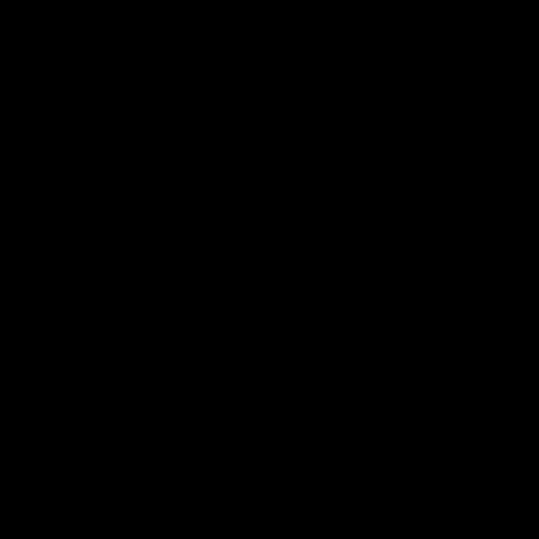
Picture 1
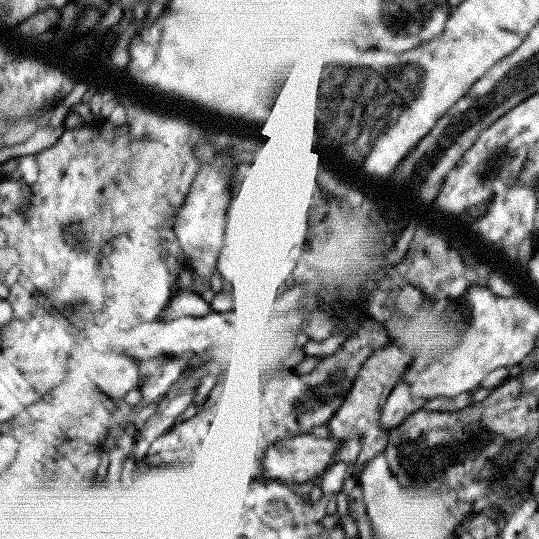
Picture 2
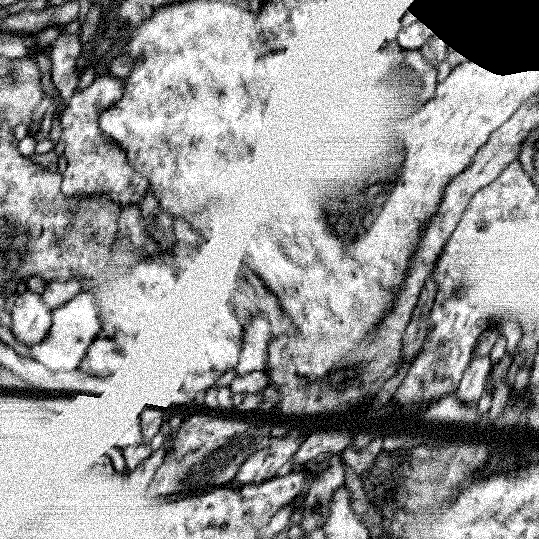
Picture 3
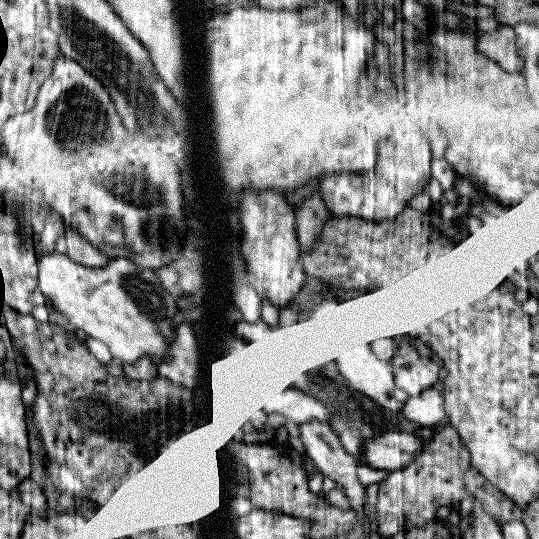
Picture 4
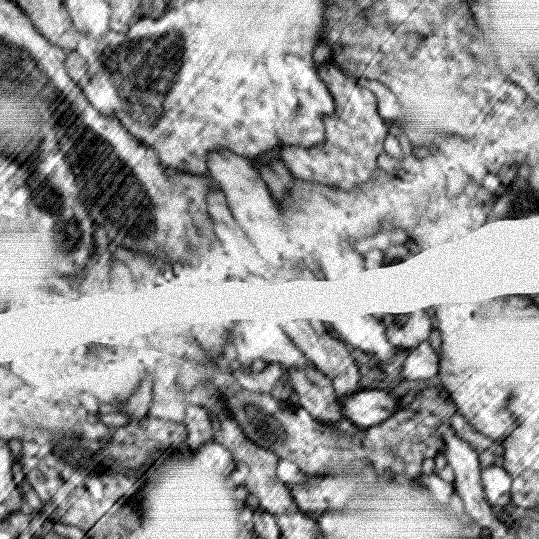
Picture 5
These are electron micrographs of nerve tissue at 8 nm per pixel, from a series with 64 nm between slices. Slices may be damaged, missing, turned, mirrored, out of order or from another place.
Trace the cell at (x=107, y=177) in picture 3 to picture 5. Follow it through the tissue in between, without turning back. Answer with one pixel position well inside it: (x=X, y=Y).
(x=356, y=138)

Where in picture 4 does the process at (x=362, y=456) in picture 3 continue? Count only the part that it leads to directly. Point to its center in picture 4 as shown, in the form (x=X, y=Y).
(x=183, y=369)

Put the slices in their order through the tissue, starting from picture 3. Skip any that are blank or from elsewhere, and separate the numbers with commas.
3, 2, 4, 5

